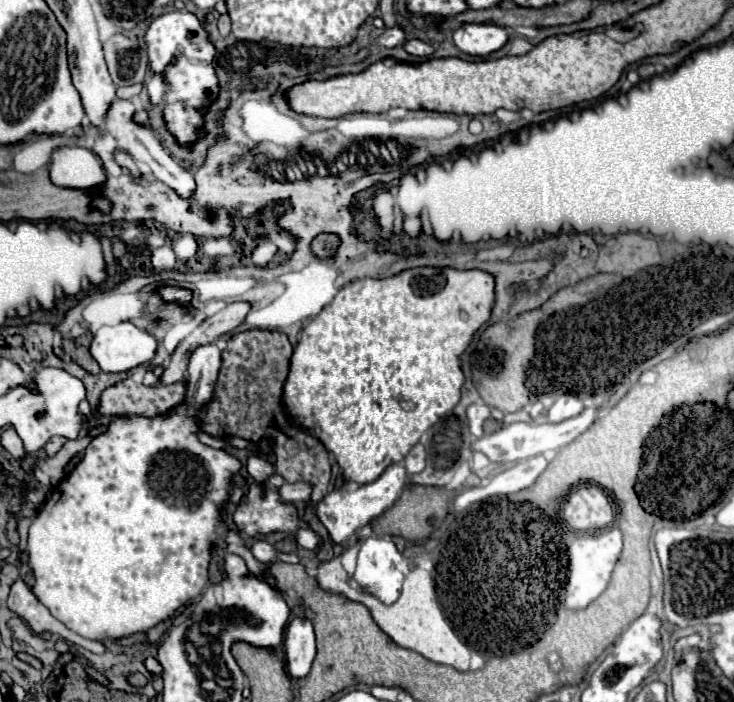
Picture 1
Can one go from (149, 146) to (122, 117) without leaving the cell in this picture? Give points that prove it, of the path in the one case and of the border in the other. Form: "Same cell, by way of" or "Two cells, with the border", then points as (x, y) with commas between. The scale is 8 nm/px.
Same cell, by way of (134, 128)

